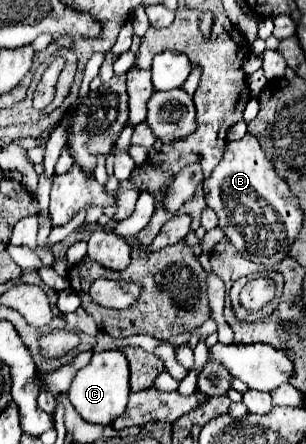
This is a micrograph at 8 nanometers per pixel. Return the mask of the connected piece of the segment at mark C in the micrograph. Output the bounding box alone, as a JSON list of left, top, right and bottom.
[69,350,129,426]

